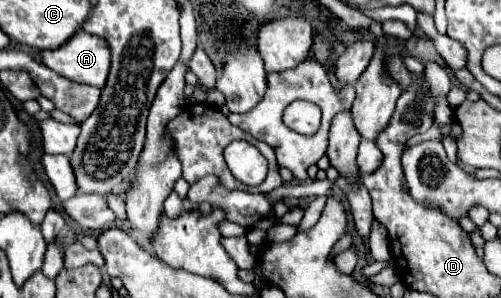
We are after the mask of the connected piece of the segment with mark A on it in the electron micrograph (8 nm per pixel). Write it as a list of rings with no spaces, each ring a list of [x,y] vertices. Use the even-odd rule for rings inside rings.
[[[79,31],[67,47],[43,51],[41,57],[47,67],[53,67],[53,71],[59,71],[63,77],[99,89],[105,87],[111,67],[111,49],[105,39],[85,31]]]

